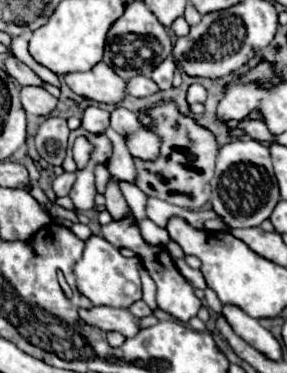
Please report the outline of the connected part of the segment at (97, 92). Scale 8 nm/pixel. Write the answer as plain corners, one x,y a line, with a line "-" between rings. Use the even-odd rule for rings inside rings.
98,63
84,73
66,73
62,79
76,95
98,103
118,103
124,99
126,81
106,63

